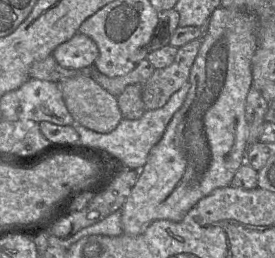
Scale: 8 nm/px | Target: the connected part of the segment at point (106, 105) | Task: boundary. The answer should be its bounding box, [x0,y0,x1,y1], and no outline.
[59,72,123,133]

